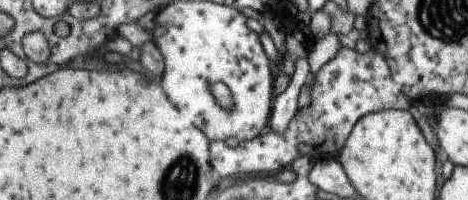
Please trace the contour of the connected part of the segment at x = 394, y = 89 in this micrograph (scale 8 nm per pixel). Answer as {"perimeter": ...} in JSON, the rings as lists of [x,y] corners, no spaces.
{"perimeter":[[[350,43],[342,46],[334,59],[319,69],[313,83],[310,104],[296,116],[288,131],[277,134],[272,129],[252,141],[241,142],[234,149],[220,140],[211,141],[214,169],[220,177],[274,173],[292,166],[294,160],[308,156],[314,162],[323,158],[338,158],[357,123],[369,113],[389,109],[408,109],[410,102],[404,91],[393,81],[385,58],[375,49],[358,53]]]}

